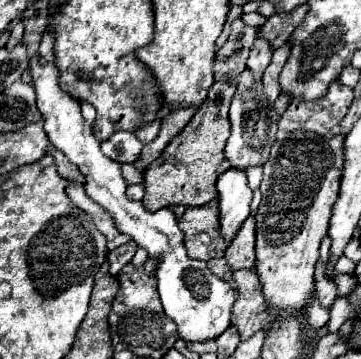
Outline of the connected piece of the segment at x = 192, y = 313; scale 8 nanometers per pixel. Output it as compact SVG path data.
M51 30L45 32L43 36L43 42L39 46L39 52L31 58L31 78L33 78L33 86L35 86L35 92L37 92L37 108L39 112L43 114L43 120L45 120L45 132L51 140L51 144L61 150L77 168L79 172L85 176L85 192L91 200L95 200L99 206L103 206L115 220L117 228L123 232L123 234L129 234L137 246L143 246L147 248L149 256L155 258L159 262L157 266L157 290L159 290L159 296L161 296L161 304L163 304L163 310L165 314L177 324L177 332L179 332L179 338L185 340L185 342L207 342L207 340L217 340L231 324L231 304L235 304L235 296L237 296L237 290L233 290L225 280L221 280L219 276L215 276L209 268L207 268L207 262L201 262L201 260L191 260L185 252L185 246L183 246L183 230L179 228L177 220L175 220L175 214L169 210L169 208L161 208L157 212L145 212L143 204L141 202L131 202L125 198L125 188L127 188L127 182L121 174L121 164L117 164L115 160L111 160L109 156L105 156L101 152L101 144L99 140L93 136L91 132L91 126L83 120L81 116L81 108L79 108L79 102L61 88L59 84L59 78L61 78L61 72L55 64L55 50L53 50L53 42L55 42L55 36L51 36Z

